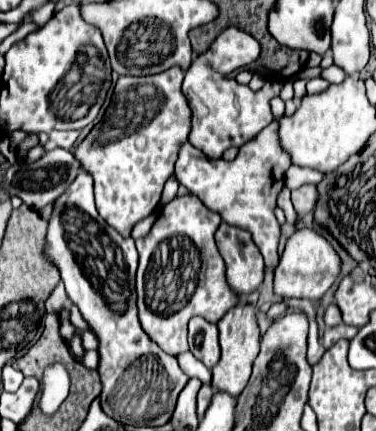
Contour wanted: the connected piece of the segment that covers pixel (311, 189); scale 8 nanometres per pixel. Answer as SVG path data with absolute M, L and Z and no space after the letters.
M302 185L300 189L292 191L292 203L300 217L304 217L306 213L312 213L316 205L316 195L318 195L316 185Z

